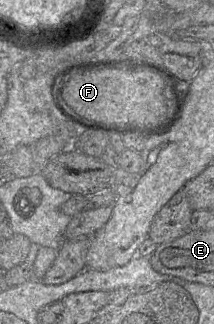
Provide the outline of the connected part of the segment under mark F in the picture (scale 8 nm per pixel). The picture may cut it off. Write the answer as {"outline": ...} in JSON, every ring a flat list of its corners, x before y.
{"outline":[[95,69,73,73,66,82,63,97,79,115,105,124,159,126,173,114,177,94,169,79,149,69]]}

